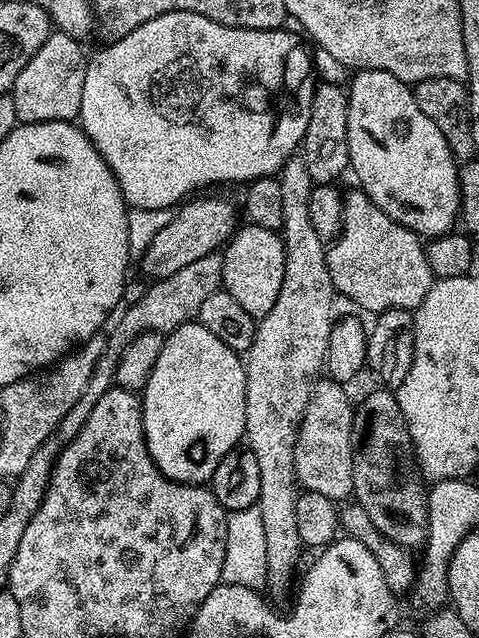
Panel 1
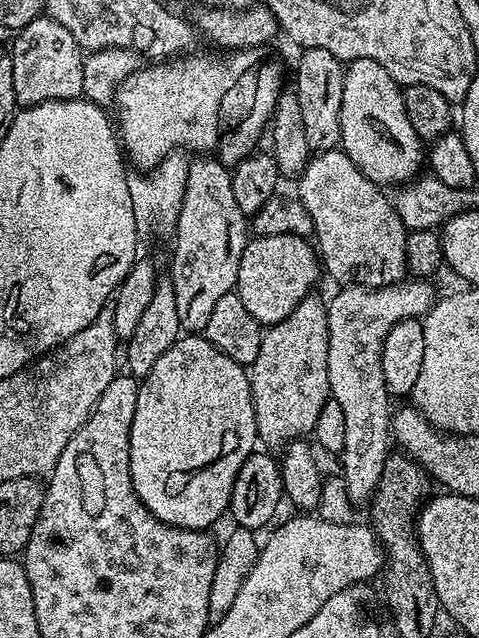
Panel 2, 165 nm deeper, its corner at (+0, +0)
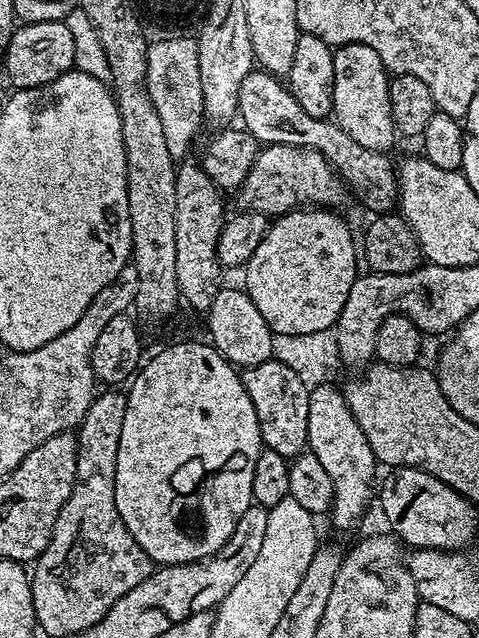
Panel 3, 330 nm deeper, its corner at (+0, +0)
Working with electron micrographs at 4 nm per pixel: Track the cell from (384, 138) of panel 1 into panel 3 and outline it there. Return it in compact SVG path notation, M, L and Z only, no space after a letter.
M342 44L333 51L334 58L334 106L332 116L358 146L366 146L366 150L387 153L388 147L398 140L398 133L394 126L394 118L390 114L390 86L388 85L390 73L384 67L382 58L370 46L365 44Z

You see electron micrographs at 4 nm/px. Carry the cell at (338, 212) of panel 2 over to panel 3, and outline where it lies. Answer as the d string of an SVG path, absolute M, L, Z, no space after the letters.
M270 144L261 147L250 174L246 174L246 182L242 182L234 200L237 209L265 214L283 214L301 206L340 210L344 204L344 192L346 196L343 178L318 150L289 144Z

